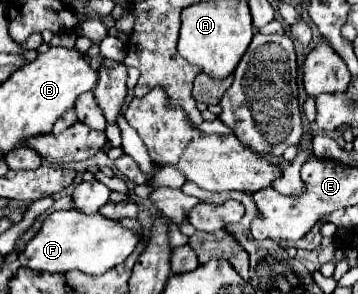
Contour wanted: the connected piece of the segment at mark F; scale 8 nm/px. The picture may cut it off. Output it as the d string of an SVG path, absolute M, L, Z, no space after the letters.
M54 211L46 217L40 233L28 243L18 261L34 271L66 273L78 269L86 275L102 275L108 269L120 265L138 245L140 235L132 229L124 229L120 221L106 219L100 213L86 215L80 211Z

